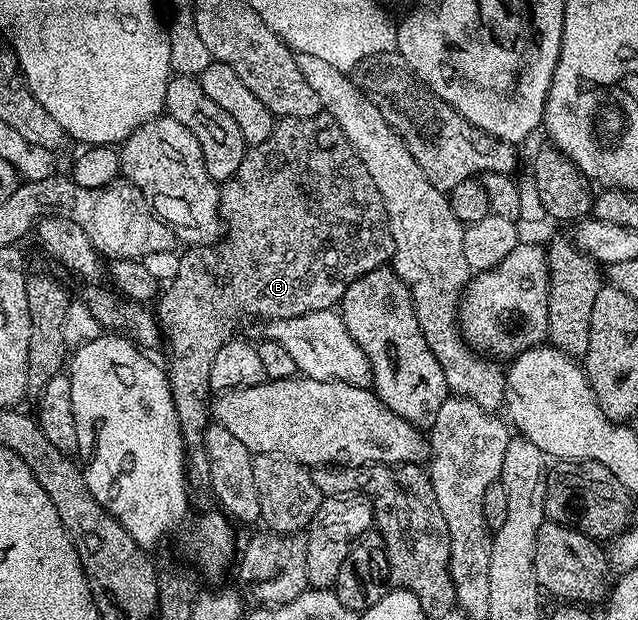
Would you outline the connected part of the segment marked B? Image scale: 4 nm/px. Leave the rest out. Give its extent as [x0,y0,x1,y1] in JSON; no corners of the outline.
[155,114,393,489]

